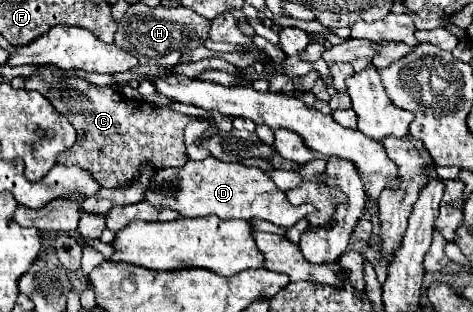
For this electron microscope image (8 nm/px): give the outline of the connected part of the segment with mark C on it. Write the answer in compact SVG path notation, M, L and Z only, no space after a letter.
M53 64L39 66L37 72L25 76L25 90L43 94L77 130L77 142L67 152L59 154L59 164L81 166L91 172L95 180L101 180L103 188L131 184L139 174L141 164L151 164L155 168L181 168L189 162L183 132L191 116L179 114L171 108L153 106L145 100L131 104L131 98L125 98L111 86L95 86L81 76L67 76Z

